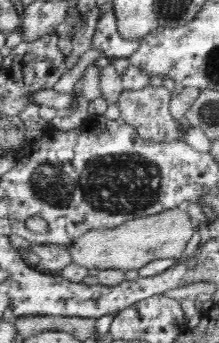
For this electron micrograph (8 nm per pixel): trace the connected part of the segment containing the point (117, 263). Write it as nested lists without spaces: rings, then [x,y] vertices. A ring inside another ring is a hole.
[[[185,205],[155,215],[128,220],[116,228],[94,229],[67,245],[71,262],[87,269],[140,270],[153,260],[181,258],[194,234],[194,224]]]

